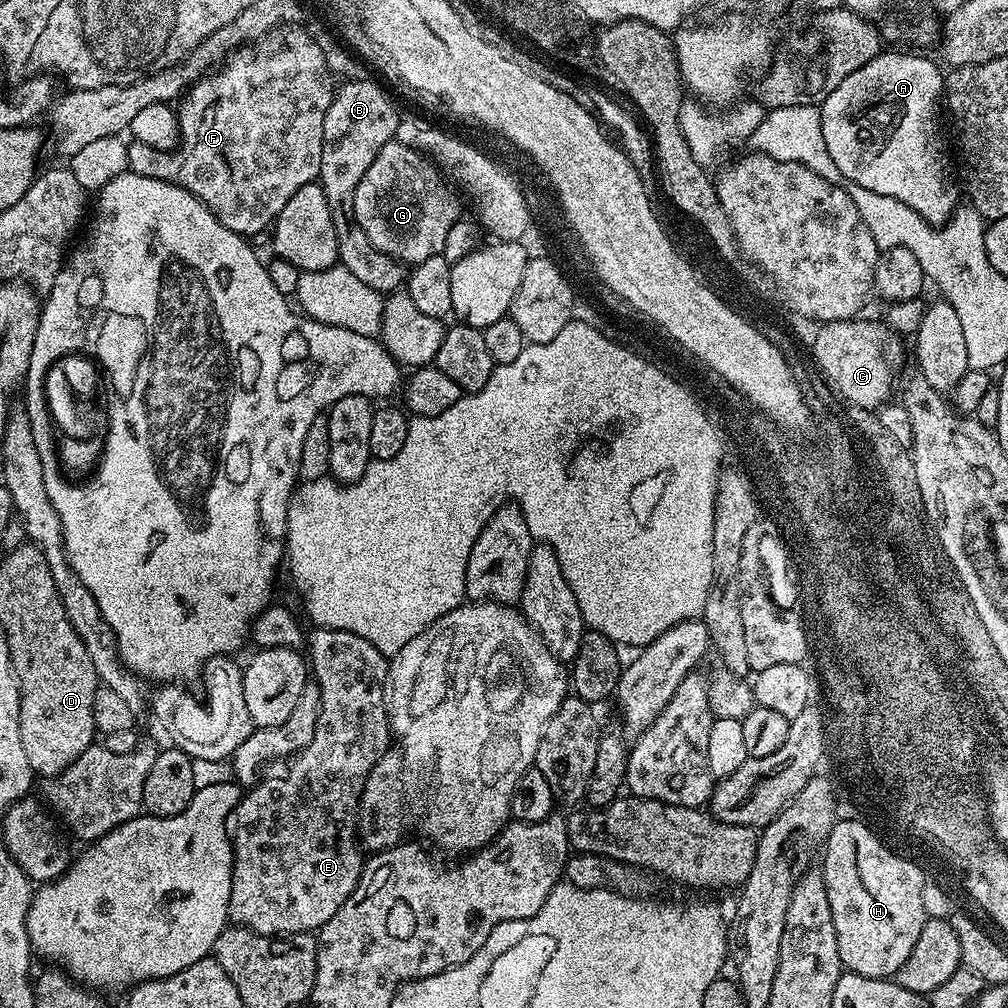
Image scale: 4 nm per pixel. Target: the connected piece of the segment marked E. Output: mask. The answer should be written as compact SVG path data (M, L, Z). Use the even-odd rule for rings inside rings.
M319 626L311 629L306 640L307 655L310 657L310 672L314 677L315 684L320 688L320 713L318 714L318 726L314 726L314 738L310 746L303 748L291 757L288 773L285 776L272 776L269 780L261 782L257 788L252 788L241 795L236 803L236 808L230 817L230 839L232 842L232 885L230 886L230 906L228 907L228 918L233 925L241 928L249 928L263 936L293 936L295 932L315 933L323 928L334 914L350 898L350 894L358 886L360 873L364 871L366 863L365 853L358 843L358 829L356 826L356 815L360 809L360 799L366 786L366 778L370 770L374 770L374 762L382 758L384 752L390 748L390 729L388 726L388 704L384 700L384 683L388 680L389 657L382 655L377 648L370 646L366 638L362 638L353 632L346 630L334 630L333 628L321 628Z

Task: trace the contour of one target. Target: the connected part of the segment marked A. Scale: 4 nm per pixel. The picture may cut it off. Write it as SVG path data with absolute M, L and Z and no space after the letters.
M884 50L873 60L866 62L866 66L854 70L854 74L850 74L850 78L844 79L838 86L838 90L834 90L834 94L830 94L824 99L823 104L819 105L822 114L822 138L826 138L826 150L830 150L830 158L834 158L834 166L838 166L838 170L844 175L845 181L849 184L866 186L866 190L874 190L874 194L898 198L898 202L906 202L906 206L910 206L910 210L914 210L927 224L937 226L945 224L958 207L958 201L956 201L958 184L957 181L955 184L948 177L948 160L944 157L944 140L940 137L940 108L942 112L942 93L945 88L945 73L943 71L940 73L939 66L927 60L926 57L911 56L908 52Z

